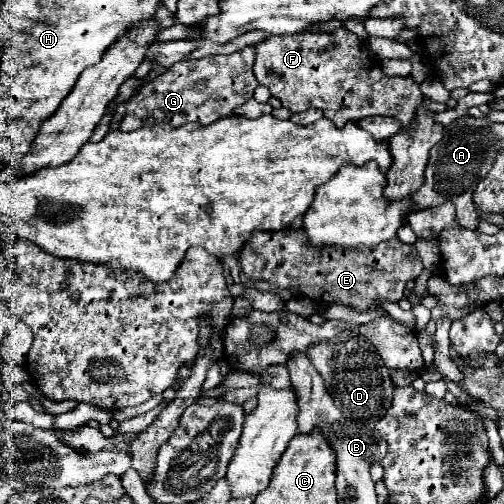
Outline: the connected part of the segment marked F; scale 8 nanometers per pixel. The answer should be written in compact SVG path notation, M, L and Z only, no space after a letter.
M340 27L332 35L328 33L302 33L302 35L278 35L256 45L254 75L260 85L268 87L272 97L282 101L282 107L298 113L308 107L324 111L324 117L332 119L336 127L348 121L358 121L370 115L396 117L404 127L414 121L414 111L422 103L424 95L414 79L386 77L378 59L366 49L366 43Z

